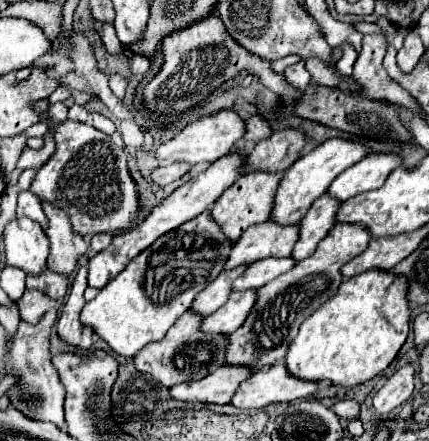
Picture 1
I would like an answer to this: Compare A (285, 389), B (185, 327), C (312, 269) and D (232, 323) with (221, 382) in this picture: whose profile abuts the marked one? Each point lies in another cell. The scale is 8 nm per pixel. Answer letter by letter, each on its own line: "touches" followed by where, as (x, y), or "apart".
A: touches (239, 386)
B: touches (199, 379)
C: touches (241, 364)
D: apart

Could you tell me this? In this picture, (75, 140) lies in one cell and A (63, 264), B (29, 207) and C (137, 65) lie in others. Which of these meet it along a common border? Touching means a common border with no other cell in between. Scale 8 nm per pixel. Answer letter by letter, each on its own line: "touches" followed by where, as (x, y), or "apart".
A: touches (68, 218)
B: touches (35, 195)
C: apart

